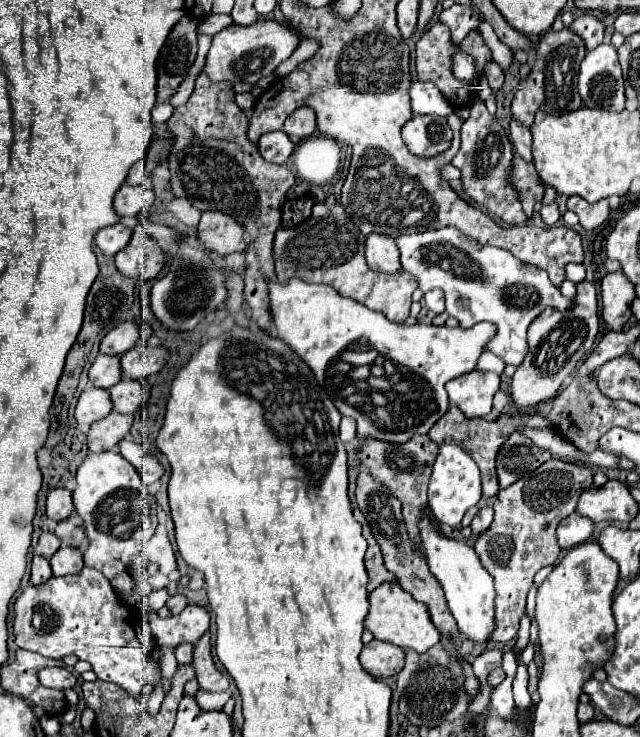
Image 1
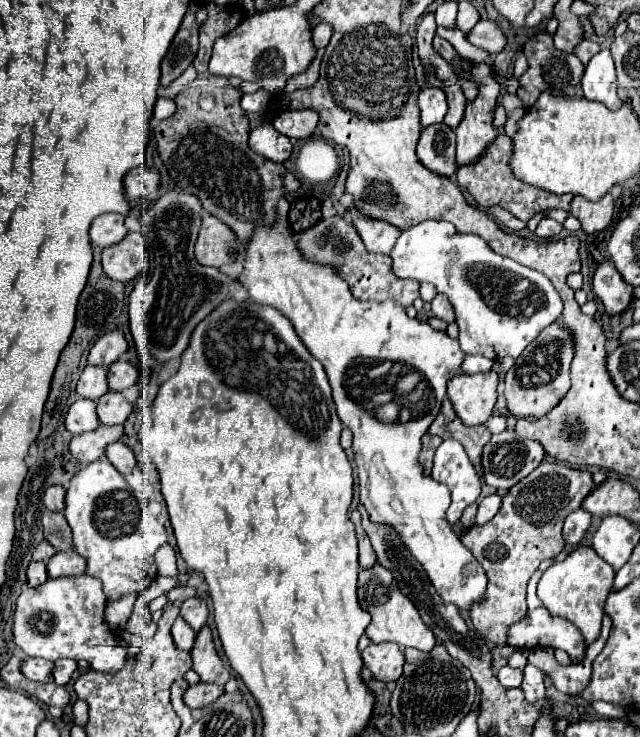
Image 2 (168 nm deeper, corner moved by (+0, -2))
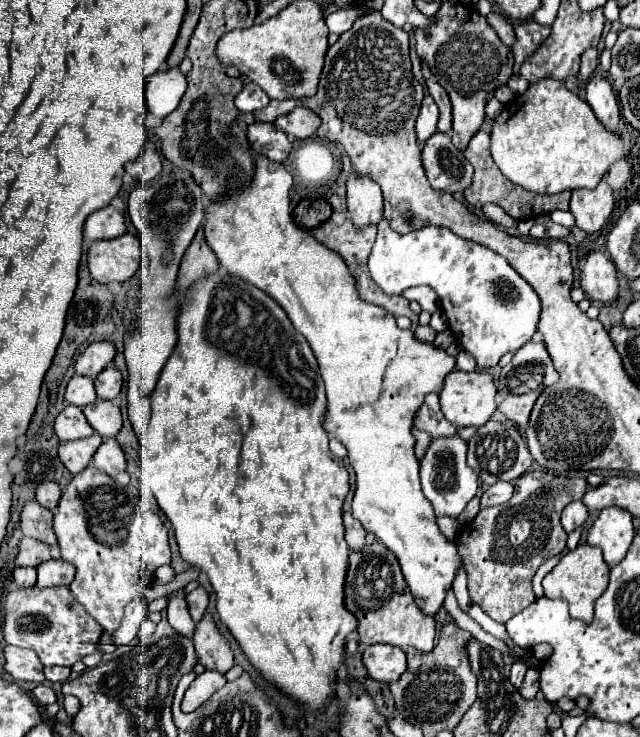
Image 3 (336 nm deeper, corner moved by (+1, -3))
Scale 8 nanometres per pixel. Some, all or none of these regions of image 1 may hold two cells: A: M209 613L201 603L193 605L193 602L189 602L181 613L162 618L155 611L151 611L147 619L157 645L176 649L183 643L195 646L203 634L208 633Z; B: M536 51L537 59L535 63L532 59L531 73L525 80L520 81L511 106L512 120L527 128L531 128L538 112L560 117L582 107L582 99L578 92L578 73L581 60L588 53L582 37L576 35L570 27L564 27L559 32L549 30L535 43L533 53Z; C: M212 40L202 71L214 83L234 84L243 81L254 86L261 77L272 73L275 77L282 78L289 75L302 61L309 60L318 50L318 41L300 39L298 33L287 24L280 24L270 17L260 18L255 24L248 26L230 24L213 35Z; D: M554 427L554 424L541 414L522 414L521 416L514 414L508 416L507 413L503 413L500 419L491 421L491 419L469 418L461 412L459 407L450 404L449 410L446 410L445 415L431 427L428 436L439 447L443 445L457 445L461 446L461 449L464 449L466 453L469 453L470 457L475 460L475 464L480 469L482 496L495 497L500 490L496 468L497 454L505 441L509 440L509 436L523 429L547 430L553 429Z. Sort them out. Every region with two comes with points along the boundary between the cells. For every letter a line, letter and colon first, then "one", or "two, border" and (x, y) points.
A: one
B: one
C: two, border (300, 39), (298, 45), (273, 73)
D: one

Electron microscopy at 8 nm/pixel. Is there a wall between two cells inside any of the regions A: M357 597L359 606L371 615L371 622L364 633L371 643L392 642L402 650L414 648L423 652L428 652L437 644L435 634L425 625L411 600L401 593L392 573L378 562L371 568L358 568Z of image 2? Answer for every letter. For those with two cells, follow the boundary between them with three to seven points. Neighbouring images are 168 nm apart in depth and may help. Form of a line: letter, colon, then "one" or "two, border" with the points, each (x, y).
A: one

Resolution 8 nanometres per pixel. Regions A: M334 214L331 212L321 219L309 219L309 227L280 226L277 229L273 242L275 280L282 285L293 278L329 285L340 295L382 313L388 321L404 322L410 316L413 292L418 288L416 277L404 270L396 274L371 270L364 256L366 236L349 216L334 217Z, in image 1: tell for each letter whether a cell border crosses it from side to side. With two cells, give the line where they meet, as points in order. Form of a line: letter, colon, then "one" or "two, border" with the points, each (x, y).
A: one

